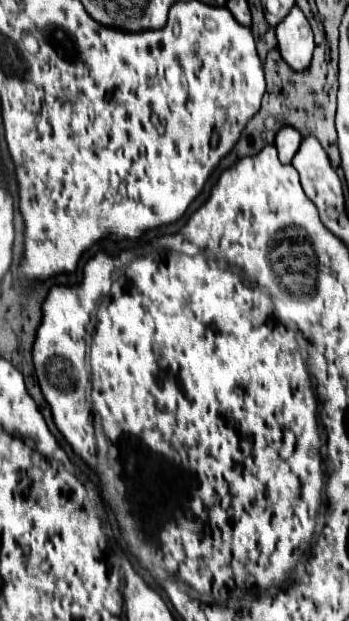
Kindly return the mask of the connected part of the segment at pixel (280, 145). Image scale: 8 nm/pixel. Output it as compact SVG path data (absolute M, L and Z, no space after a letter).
M282 126L280 132L276 134L276 148L278 148L278 156L282 164L290 164L294 154L298 152L302 134L294 128L294 126Z

